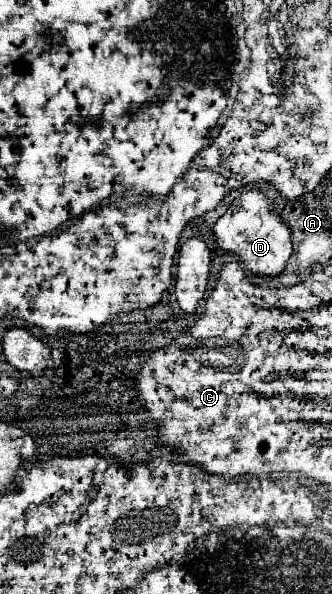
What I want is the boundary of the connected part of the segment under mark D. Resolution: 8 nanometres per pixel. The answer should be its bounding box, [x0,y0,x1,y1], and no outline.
[213,190,293,278]

